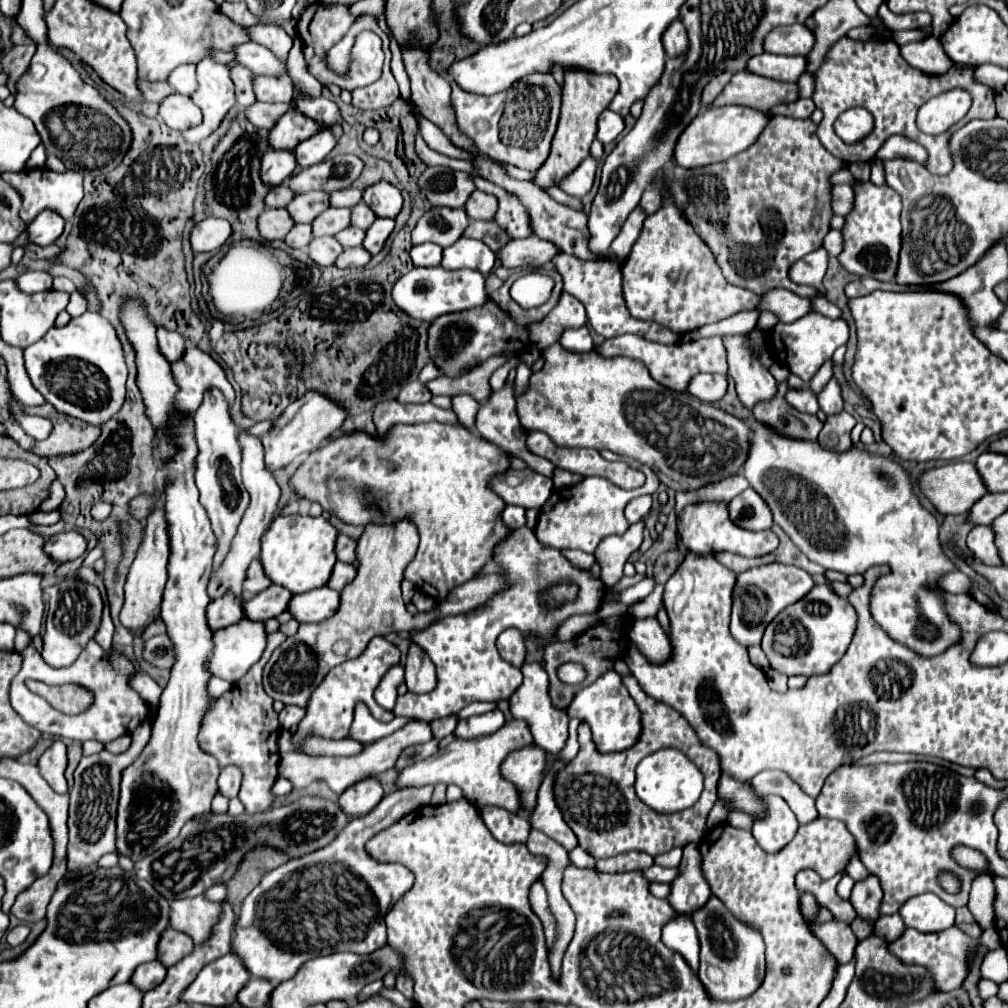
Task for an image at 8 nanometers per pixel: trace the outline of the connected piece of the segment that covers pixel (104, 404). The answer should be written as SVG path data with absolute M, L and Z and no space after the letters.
M83 313L65 327L53 327L25 349L25 365L35 389L61 413L103 425L125 401L127 365L111 323L99 313Z

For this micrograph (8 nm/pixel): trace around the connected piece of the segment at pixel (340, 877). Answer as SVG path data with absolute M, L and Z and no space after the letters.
M433 787L423 789L403 789L395 791L395 795L387 795L381 803L371 809L367 815L349 821L349 825L337 835L333 843L327 847L303 855L299 859L291 859L285 865L273 869L263 877L263 881L247 895L241 907L241 917L235 927L235 937L231 943L231 951L239 953L247 971L253 977L263 977L273 985L279 985L291 979L297 969L309 961L309 957L329 955L335 951L351 951L351 953L373 953L387 945L387 927L385 915L395 905L395 901L413 885L413 873L399 863L379 863L367 851L365 843L377 833L399 821L403 815L411 813L421 805L429 805Z

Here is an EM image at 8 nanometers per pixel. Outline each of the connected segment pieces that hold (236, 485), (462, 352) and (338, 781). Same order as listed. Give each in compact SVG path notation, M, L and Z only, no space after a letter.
M217 387L205 391L199 409L193 415L199 455L195 459L195 483L201 493L203 507L209 513L215 537L217 537L217 553L213 557L213 573L223 563L231 539L237 533L237 525L249 505L249 493L241 483L241 461L239 461L239 443L237 443L237 427L229 415L229 403Z
M487 301L483 309L469 309L467 313L451 313L437 317L429 329L429 353L431 361L445 371L447 377L461 377L471 365L483 363L491 355L499 353L521 353L529 343L527 327L515 325L507 313L503 313L493 301Z
M411 721L407 723L403 729L391 733L389 737L383 737L375 743L371 743L367 749L363 749L359 755L353 757L307 757L307 755L297 752L289 752L280 755L278 776L290 780L294 787L306 787L315 781L321 779L325 781L335 793L343 793L343 789L355 785L355 781L369 777L369 775L377 775L381 771L393 769L395 761L399 759L399 755L403 753L403 749L411 747L411 745L419 745L419 743L427 743L433 739L431 727L429 723L423 721Z

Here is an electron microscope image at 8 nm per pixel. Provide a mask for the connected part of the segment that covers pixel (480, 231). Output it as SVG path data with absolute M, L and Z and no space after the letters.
M473 221L473 223L469 223L469 227L465 229L465 237L483 239L491 247L493 253L499 253L501 247L511 241L507 231L503 231L495 221Z

